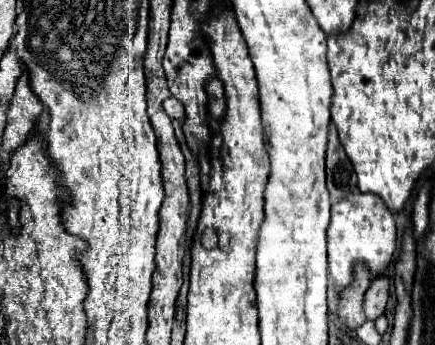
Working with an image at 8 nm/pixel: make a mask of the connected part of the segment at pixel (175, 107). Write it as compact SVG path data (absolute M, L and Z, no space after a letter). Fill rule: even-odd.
M169 97L167 101L163 101L163 109L165 109L165 113L167 113L171 119L181 119L181 117L185 115L183 103L177 101L175 97Z

